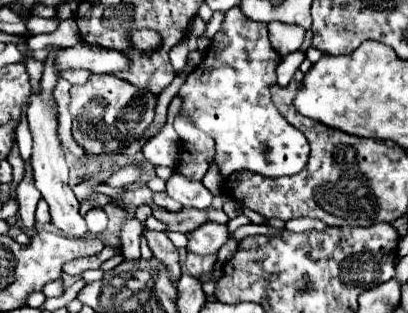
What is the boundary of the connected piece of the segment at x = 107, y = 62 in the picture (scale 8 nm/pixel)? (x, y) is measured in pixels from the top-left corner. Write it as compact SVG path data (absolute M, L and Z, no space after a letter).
M78 42L72 48L66 48L62 56L58 56L58 70L66 68L86 68L94 74L116 74L128 70L130 60L124 52L106 50L100 46L90 46L86 42Z

